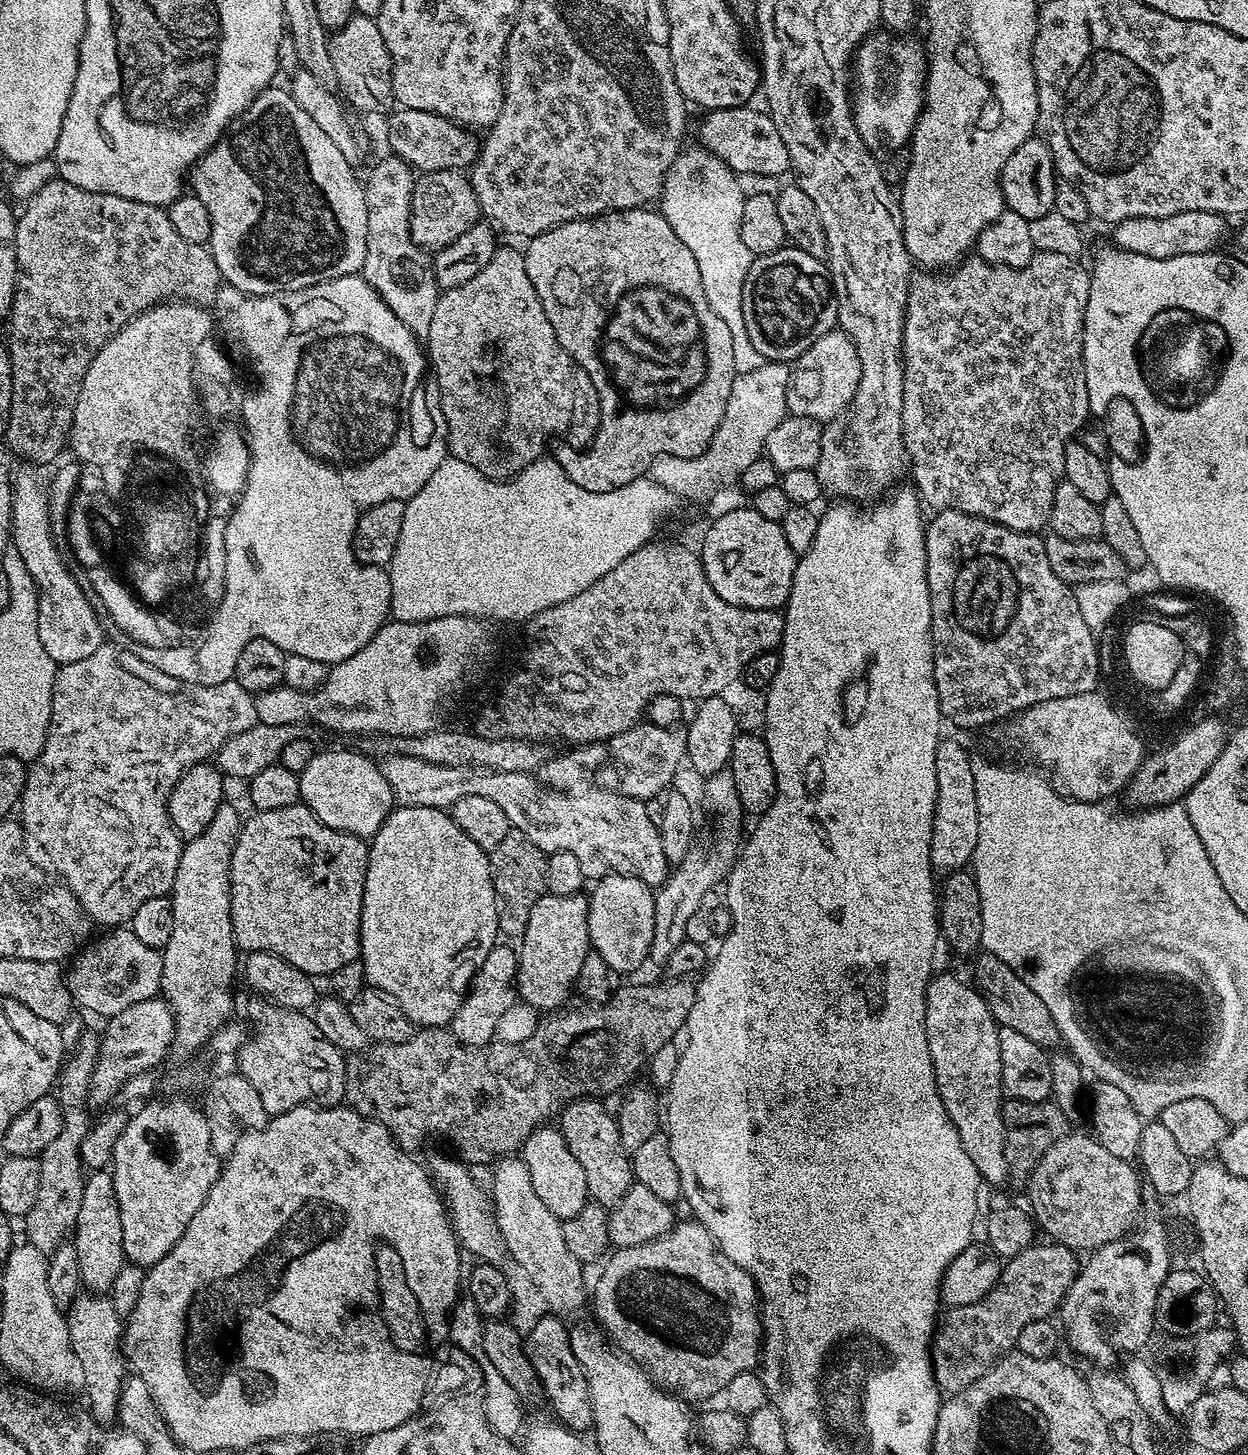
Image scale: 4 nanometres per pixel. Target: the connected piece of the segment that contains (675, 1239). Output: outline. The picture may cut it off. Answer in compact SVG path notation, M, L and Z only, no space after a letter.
M695 1222L677 1223L665 1236L654 1242L646 1242L642 1246L615 1249L603 1261L603 1264L604 1269L601 1270L600 1277L596 1280L596 1289L593 1287L590 1292L590 1308L592 1306L593 1310L596 1311L597 1318L595 1317L595 1319L598 1321L599 1327L604 1329L604 1335L608 1337L609 1341L629 1360L639 1364L661 1388L671 1390L689 1402L708 1400L711 1396L719 1397L723 1393L724 1387L737 1374L751 1372L761 1363L762 1317L760 1314L760 1294L756 1291L756 1284L752 1281L752 1276L746 1274L746 1270L742 1270L742 1266L730 1262L730 1258L726 1258L726 1254L722 1254L722 1250L716 1245L715 1238L702 1225Z

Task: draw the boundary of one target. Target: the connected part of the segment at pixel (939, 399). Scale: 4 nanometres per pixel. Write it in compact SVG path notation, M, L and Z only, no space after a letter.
M1037 251L1037 252L1036 252L1036 253L1035 253L1035 254L1033 254L1033 256L1032 256L1032 257L1031 257L1031 258L1030 258L1030 262L1029 262L1029 263L1028 263L1028 265L1027 265L1027 266L1026 266L1026 267L1025 267L1025 268L1007 268L1007 267L1006 267L1006 266L1002 266L1002 265L1001 265L1001 264L988 264L988 263L987 263L987 262L985 262L985 260L982 260L982 259L979 259L979 258L971 258L971 259L972 259L972 260L968 260L968 259L969 259L969 258L964 258L964 259L961 259L961 260L960 260L960 261L959 261L959 263L957 263L957 264L956 264L956 265L955 265L955 267L953 267L953 268L952 268L952 269L951 269L951 270L948 270L948 271L945 271L945 272L944 272L944 273L943 273L943 274L920 274L920 275L924 275L924 276L920 276L920 277L919 277L919 275L917 275L917 276L916 276L916 277L915 277L915 279L913 279L913 280L912 280L912 281L911 281L911 284L910 284L910 287L909 287L909 290L908 290L908 305L907 305L907 306L906 306L906 310L905 310L905 311L904 311L904 347L903 347L903 349L902 349L902 355L903 355L903 358L904 358L904 393L903 393L903 394L902 394L902 414L901 414L901 415L900 415L900 417L901 417L901 418L902 418L902 434L903 434L903 435L904 435L904 449L906 449L906 451L908 451L908 462L909 462L909 465L910 465L910 476L911 476L911 472L912 472L912 480L913 480L913 482L914 482L914 483L916 483L916 485L914 485L914 488L915 488L915 491L916 491L916 492L917 492L917 493L918 493L918 495L919 495L919 497L920 497L920 499L921 499L921 501L923 501L923 503L924 503L924 504L925 504L925 505L927 505L927 507L928 507L928 504L929 504L929 506L930 506L930 507L932 507L932 510L939 510L939 509L942 509L942 508L953 508L953 509L954 509L954 510L958 510L958 511L959 511L959 512L965 512L965 513L966 513L966 514L970 514L970 515L971 515L971 516L981 516L981 517L982 517L982 518L986 518L986 519L987 519L987 520L993 520L993 521L994 521L994 523L995 523L995 524L1001 524L1001 525L1002 525L1002 526L1003 526L1003 528L1009 528L1009 529L1010 529L1010 530L1014 530L1014 531L1015 531L1015 532L1030 532L1030 533L1033 533L1033 534L1036 534L1036 533L1039 533L1039 532L1040 532L1040 531L1041 531L1041 530L1040 530L1040 529L1039 529L1039 528L1040 528L1040 527L1042 527L1042 528L1044 528L1044 527L1045 527L1045 525L1047 525L1047 524L1048 524L1048 519L1049 519L1049 518L1050 518L1050 512L1051 512L1051 506L1053 506L1053 505L1054 505L1054 494L1055 494L1055 490L1056 490L1056 487L1057 487L1057 486L1059 486L1059 485L1060 485L1060 484L1061 484L1061 481L1062 481L1062 477L1063 477L1063 475L1064 475L1064 448L1065 448L1065 446L1066 446L1066 445L1068 445L1068 442L1069 442L1069 440L1071 440L1071 439L1073 439L1073 437L1075 437L1075 436L1076 436L1076 435L1077 435L1077 433L1079 433L1079 432L1076 432L1076 431L1078 431L1078 430L1079 430L1079 428L1080 428L1080 427L1082 427L1082 426L1083 426L1083 424L1084 424L1084 419L1086 419L1086 418L1087 418L1087 419L1089 419L1089 416L1090 416L1090 413L1089 413L1089 411L1088 411L1088 391L1087 391L1087 390L1086 390L1086 370L1085 370L1085 369L1084 369L1084 315L1085 315L1085 314L1086 314L1086 302L1087 302L1087 301L1088 301L1088 299L1089 299L1089 298L1090 298L1090 286L1091 286L1091 285L1092 285L1092 277L1091 277L1091 275L1090 275L1090 272L1089 272L1089 269L1088 269L1088 268L1087 268L1087 267L1085 267L1085 268L1083 268L1083 266L1082 266L1082 265L1080 265L1080 263L1081 263L1081 261L1080 261L1080 260L1079 260L1079 259L1077 259L1077 258L1074 258L1074 257L1066 257L1066 256L1065 256L1065 255L1064 255L1064 254L1054 254L1054 253L1048 253L1048 252L1042 252L1042 251Z

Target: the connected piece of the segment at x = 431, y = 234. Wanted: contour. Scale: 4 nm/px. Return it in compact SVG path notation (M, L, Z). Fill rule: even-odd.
M455 168L426 172L415 177L410 206L410 234L419 248L435 250L450 246L454 238L466 234L481 219L478 198L471 179Z

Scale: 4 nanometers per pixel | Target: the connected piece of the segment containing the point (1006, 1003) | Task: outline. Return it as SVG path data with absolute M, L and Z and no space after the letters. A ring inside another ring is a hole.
M981 951L975 960L976 969L972 972L973 978L976 979L972 979L974 987L985 1000L999 1027L1018 1030L1018 1034L1030 1038L1030 1042L1034 1042L1039 1048L1055 1049L1061 1043L1060 1032L1050 1018L1050 1010L1046 1010L1046 1002L1042 1002L1042 998L1038 998L1038 994L1034 994L1034 990L1030 990L1030 986L1026 986L1022 978L1018 978L1015 970L1006 966L1006 962L1002 962L1002 958Z

